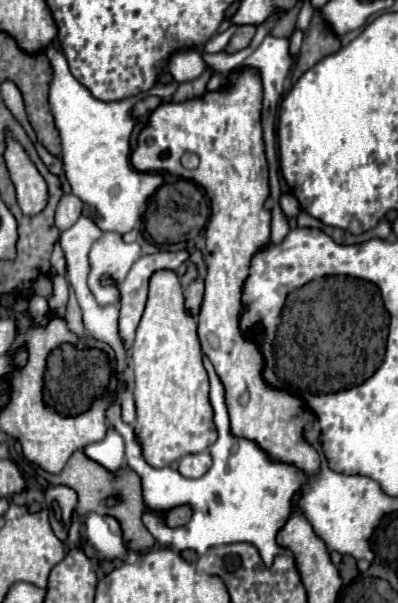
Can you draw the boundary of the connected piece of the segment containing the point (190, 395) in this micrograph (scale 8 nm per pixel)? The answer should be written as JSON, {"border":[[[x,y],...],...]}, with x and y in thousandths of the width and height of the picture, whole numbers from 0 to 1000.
{"border":[[[397,448],[377,461],[377,488],[367,514],[342,547],[342,564],[332,574],[332,610],[337,610],[337,667],[342,667],[342,703],[337,720],[357,740],[367,766],[387,776],[427,773],[467,753],[492,753],[518,746],[543,733],[538,683],[523,657],[523,620],[508,604],[508,577],[492,554],[492,527],[472,524],[462,514],[457,474],[432,448]]]}

